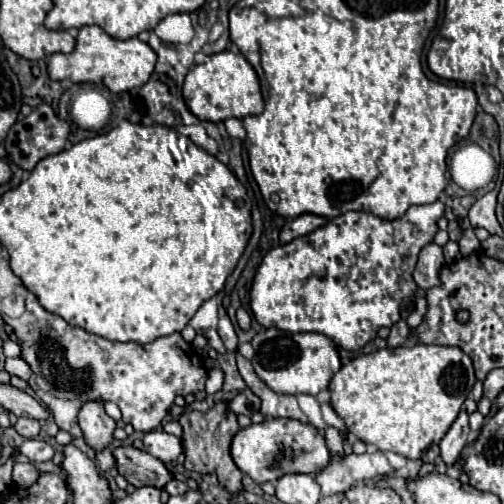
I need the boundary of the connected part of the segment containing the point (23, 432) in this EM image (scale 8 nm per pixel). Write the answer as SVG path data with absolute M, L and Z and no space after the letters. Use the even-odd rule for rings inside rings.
M18 418L18 422L14 424L16 432L24 438L36 438L40 432L40 422L32 420L32 418Z

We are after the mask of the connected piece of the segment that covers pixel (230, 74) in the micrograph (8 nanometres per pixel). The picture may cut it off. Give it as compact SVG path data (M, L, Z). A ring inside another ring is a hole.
M228 50L212 54L208 62L194 66L186 74L182 96L199 121L224 122L228 118L244 118L250 114L260 114L264 108L260 82L254 68L242 54L232 54Z

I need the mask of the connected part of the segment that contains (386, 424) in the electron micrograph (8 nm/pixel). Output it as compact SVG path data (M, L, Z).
M400 346L382 348L372 354L362 354L342 366L330 380L332 408L344 420L350 434L366 444L374 444L382 452L396 452L404 458L418 460L432 446L438 444L456 420L464 400L476 382L472 360L456 346Z

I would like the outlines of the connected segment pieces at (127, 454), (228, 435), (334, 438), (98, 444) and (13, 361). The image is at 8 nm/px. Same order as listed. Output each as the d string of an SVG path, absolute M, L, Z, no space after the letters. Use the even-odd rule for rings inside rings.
M120 446L114 452L114 456L116 456L118 472L126 476L126 480L136 488L140 486L164 488L166 482L172 478L166 466L144 450L136 450L132 446Z
M216 402L206 414L194 412L194 410L184 412L178 422L184 428L184 436L182 436L182 446L186 454L184 468L190 472L198 472L198 474L216 474L220 484L224 484L228 492L240 494L242 492L242 472L234 464L232 454L230 454L232 438L236 436L240 426L238 426L236 414L230 412L228 408L228 402Z
M328 426L326 432L324 432L324 438L326 438L326 444L328 444L328 448L330 448L332 454L344 454L344 448L342 448L342 436L340 436L340 432L338 432L336 428Z
M86 402L78 414L84 442L96 452L108 448L114 440L116 422L102 410L102 402Z
M6 358L6 372L10 372L12 376L18 376L22 380L28 380L30 378L30 366L22 360L22 358Z

